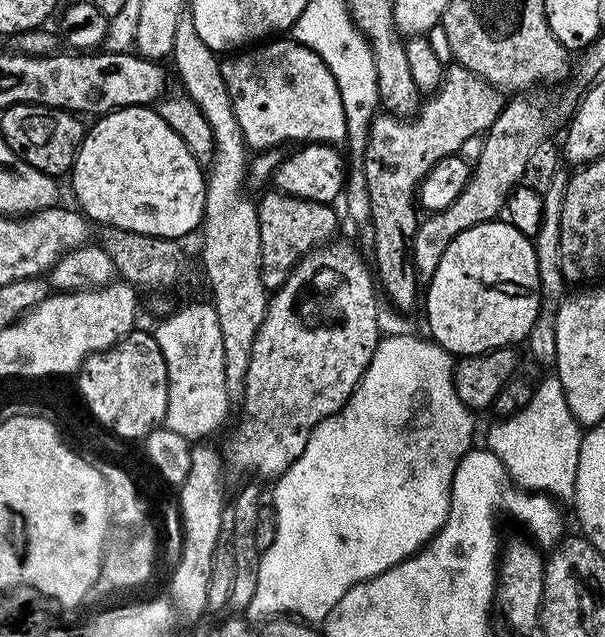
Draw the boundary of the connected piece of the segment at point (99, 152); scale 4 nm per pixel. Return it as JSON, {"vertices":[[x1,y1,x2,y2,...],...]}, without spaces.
{"vertices":[[154,107,119,108,92,124,79,143,69,173,74,203,88,221,178,242,202,225,207,184,204,165,161,122]]}

